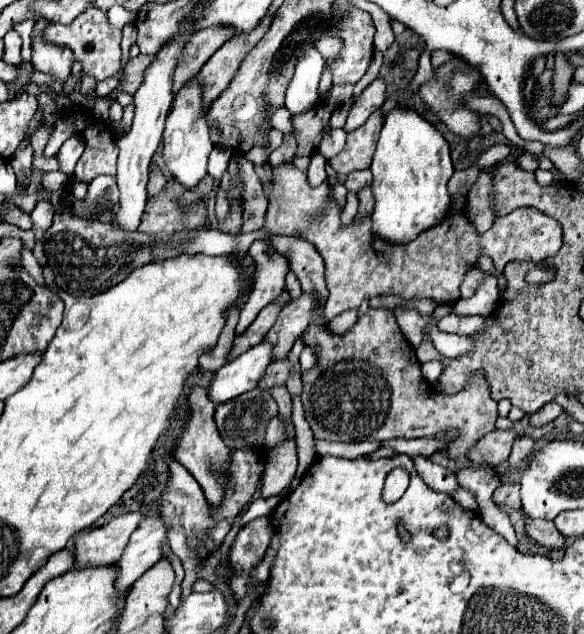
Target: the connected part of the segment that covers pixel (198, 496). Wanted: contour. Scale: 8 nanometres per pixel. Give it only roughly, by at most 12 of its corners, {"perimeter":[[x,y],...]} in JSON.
{"perimeter":[[177,461],[159,495],[173,553],[183,561],[183,597],[197,581],[187,543],[217,543],[231,525],[215,523],[193,475]]}

